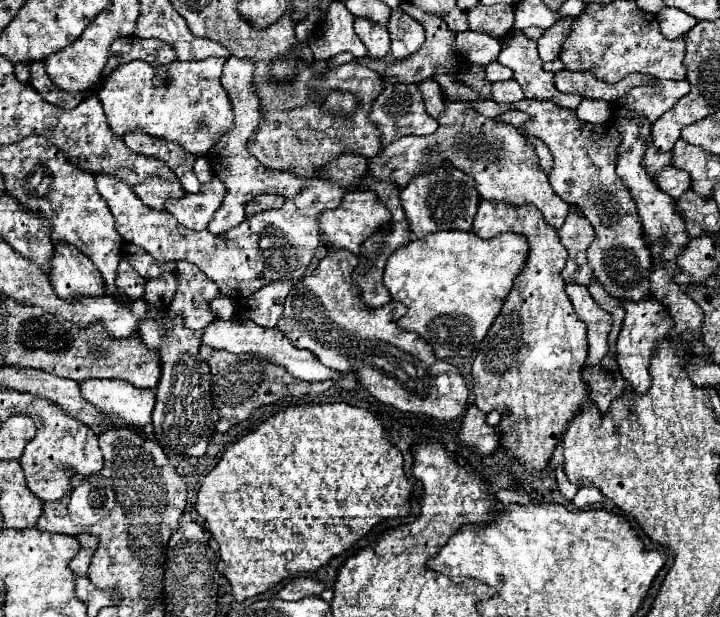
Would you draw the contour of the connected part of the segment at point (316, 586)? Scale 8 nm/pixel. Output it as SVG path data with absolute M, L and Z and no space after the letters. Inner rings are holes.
M296 577L290 579L278 593L276 597L280 599L300 599L300 597L310 597L310 595L320 595L324 585L320 581L308 579L308 577Z

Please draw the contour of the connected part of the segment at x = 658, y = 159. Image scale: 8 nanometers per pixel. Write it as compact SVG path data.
M650 143L646 153L644 153L644 165L646 165L648 173L654 177L662 167L670 165L670 157L672 157L672 153L658 153Z

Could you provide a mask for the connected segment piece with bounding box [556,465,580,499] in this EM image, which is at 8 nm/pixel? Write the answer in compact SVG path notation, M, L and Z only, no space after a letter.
M558 465L556 467L556 481L558 481L558 487L560 487L560 493L566 497L566 499L574 499L574 495L578 493L578 485L572 485L564 473L564 469Z

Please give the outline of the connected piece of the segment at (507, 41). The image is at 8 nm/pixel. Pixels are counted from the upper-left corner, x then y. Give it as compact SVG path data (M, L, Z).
M510 31L504 37L502 43L504 45L502 45L502 51L498 55L498 61L514 71L514 79L520 83L520 87L522 87L522 91L524 91L524 95L528 99L536 99L536 101L556 101L556 105L560 105L560 107L566 107L566 109L572 109L572 111L578 109L582 97L578 93L572 93L572 95L570 93L560 93L554 87L554 75L542 69L542 61L538 57L536 41L534 39L528 39L524 35L524 31Z

